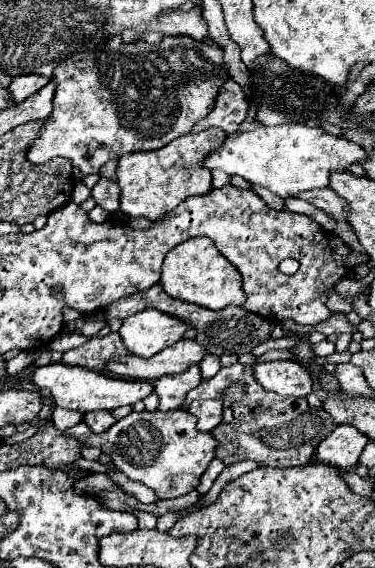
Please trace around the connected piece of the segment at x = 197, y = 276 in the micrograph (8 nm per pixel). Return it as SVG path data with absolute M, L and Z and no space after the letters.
M196 237L180 243L174 247L164 263L162 263L162 279L160 285L170 297L178 297L188 303L196 303L208 309L224 309L228 305L242 305L244 291L242 291L242 277L240 273L230 265L228 259L214 247L214 243L206 237Z

